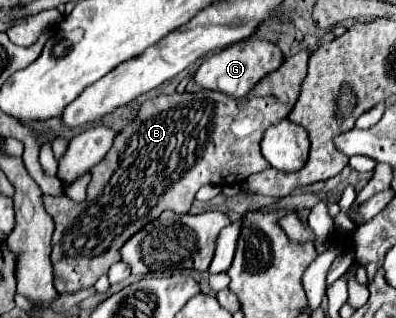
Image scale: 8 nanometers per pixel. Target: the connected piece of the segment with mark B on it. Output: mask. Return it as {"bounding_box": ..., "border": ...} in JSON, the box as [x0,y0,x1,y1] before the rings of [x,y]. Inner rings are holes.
{"bounding_box":[43,51,311,295],"border":[[[299,51],[297,55],[285,59],[279,69],[261,77],[249,93],[237,103],[237,99],[217,93],[217,91],[197,91],[197,93],[173,93],[159,95],[141,105],[141,111],[133,123],[129,123],[113,141],[113,147],[103,157],[103,161],[91,169],[91,185],[87,191],[87,199],[83,203],[73,203],[69,197],[51,197],[45,195],[43,203],[49,215],[55,221],[53,233],[53,251],[51,261],[55,267],[55,289],[61,295],[77,293],[81,289],[91,289],[101,275],[107,275],[109,267],[117,263],[121,245],[137,233],[145,223],[157,219],[161,211],[171,209],[175,213],[187,213],[195,193],[207,185],[233,185],[243,183],[251,173],[259,173],[269,167],[263,161],[259,151],[259,143],[263,139],[263,131],[271,125],[289,117],[297,103],[297,95],[301,93],[301,83],[305,79],[307,63],[311,51]]]}

